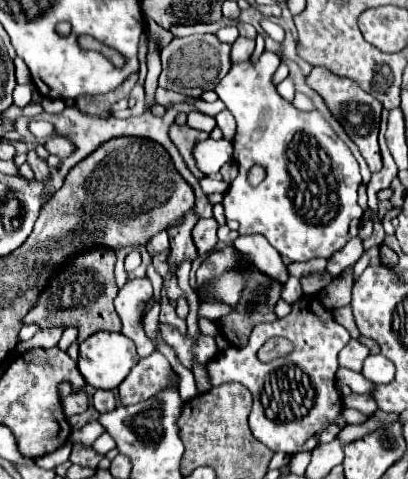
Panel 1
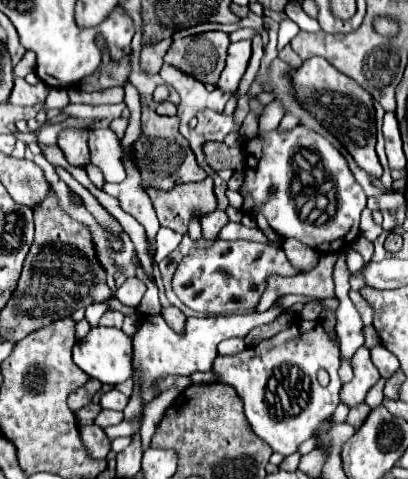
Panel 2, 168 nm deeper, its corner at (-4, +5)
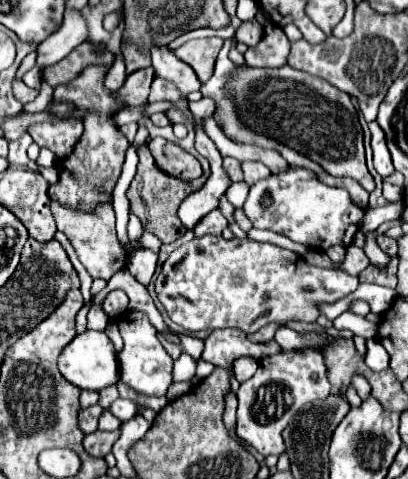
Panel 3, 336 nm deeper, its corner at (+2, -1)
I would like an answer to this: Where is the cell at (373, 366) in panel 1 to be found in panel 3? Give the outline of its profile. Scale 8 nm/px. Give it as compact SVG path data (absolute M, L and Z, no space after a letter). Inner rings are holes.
M370 338L370 340L366 342L366 346L368 346L368 352L366 352L366 356L364 356L366 366L372 368L372 370L376 370L376 372L386 370L386 368L388 368L388 362L390 362L390 356L388 356L388 352L384 350L384 346L380 346L380 342L378 342L376 338Z

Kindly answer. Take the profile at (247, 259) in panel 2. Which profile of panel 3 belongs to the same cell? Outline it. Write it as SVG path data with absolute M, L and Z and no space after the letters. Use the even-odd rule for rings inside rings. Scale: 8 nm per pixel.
M202 236L174 250L162 264L162 270L154 282L156 296L168 312L170 320L182 326L186 332L216 330L216 328L238 328L246 334L258 332L262 326L276 322L286 326L288 322L316 322L320 316L320 304L334 304L358 288L358 278L344 270L316 268L310 266L302 256L278 248L274 244L256 242L250 238L224 240L222 236ZM236 272L244 274L244 284L236 284Z

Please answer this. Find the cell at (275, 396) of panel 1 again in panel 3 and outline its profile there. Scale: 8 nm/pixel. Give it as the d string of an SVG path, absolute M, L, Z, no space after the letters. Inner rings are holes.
M292 350L280 352L258 362L256 374L240 384L238 412L236 412L236 436L256 448L262 456L284 452L282 430L292 416L308 402L322 400L330 394L330 382L326 378L326 366L316 350ZM316 376L316 380L314 380Z

